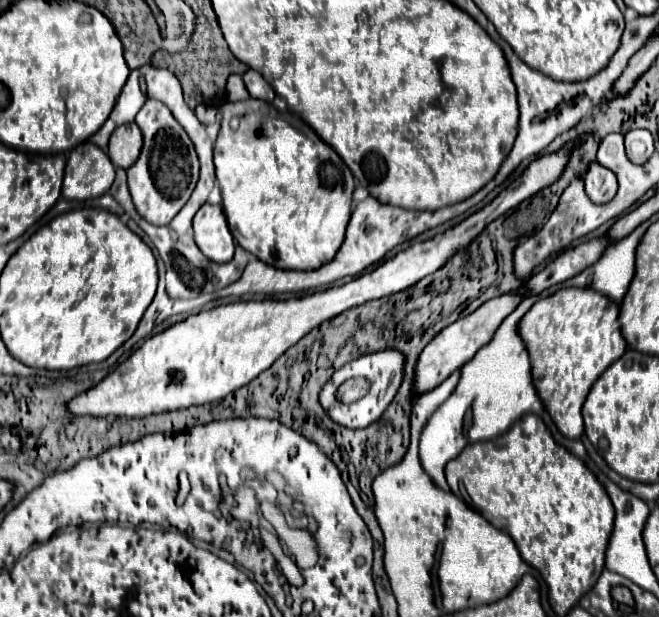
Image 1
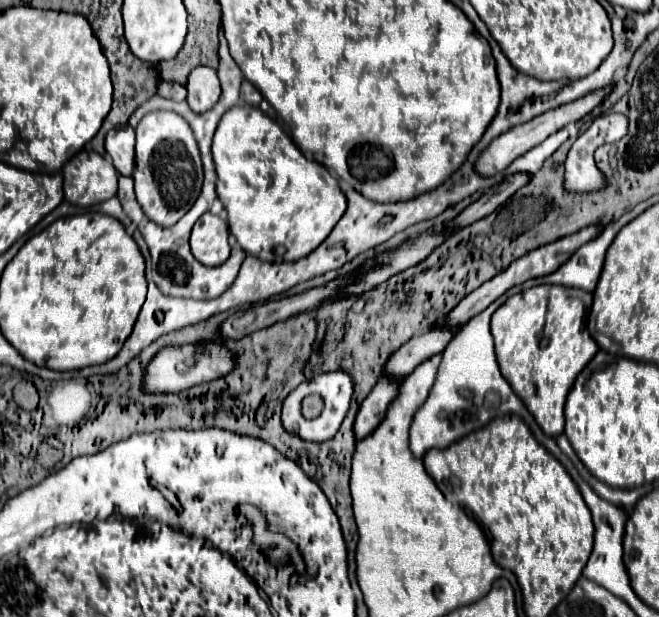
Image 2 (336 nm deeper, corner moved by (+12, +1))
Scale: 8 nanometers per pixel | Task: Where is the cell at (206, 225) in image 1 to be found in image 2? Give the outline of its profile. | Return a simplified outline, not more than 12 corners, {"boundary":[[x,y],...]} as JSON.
{"boundary":[[206,212],[192,228],[190,248],[204,266],[230,256],[228,226]]}

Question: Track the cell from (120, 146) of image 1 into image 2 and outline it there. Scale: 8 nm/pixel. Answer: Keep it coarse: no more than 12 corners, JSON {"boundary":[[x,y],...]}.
{"boundary":[[134,128],[106,136],[106,154],[118,174],[134,170]]}

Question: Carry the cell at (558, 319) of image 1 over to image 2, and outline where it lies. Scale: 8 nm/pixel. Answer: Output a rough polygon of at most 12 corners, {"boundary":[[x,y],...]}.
{"boundary":[[544,284],[492,316],[500,370],[540,428],[598,352],[590,292]]}

